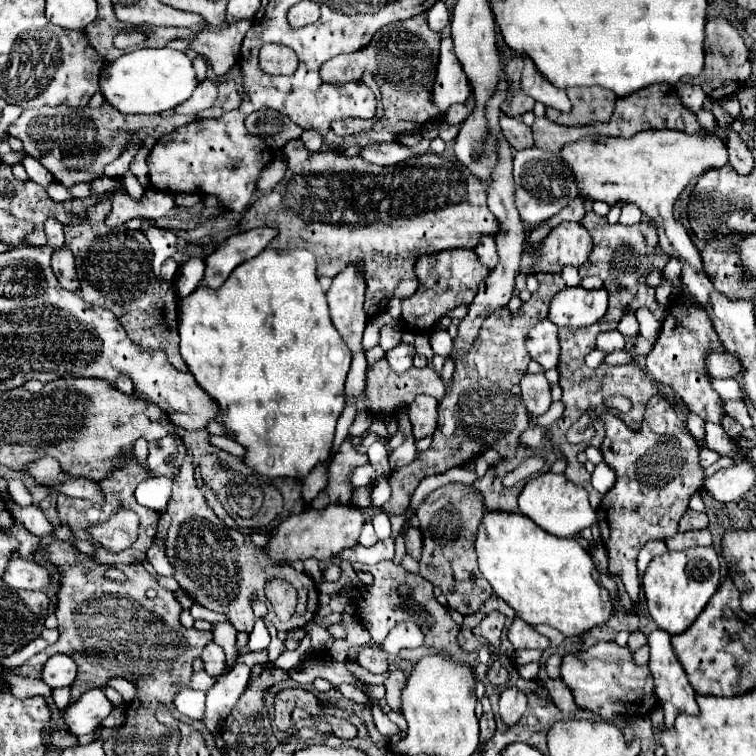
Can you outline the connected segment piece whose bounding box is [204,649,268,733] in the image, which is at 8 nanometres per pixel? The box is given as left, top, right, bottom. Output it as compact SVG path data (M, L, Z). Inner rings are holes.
M268 650L249 652L236 659L236 665L224 673L206 693L206 711L204 725L214 733L222 721L230 715L238 697L248 687L248 675L254 665L268 662Z

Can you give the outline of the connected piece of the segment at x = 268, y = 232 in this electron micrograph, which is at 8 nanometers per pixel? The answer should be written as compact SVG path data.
M266 227L250 229L228 237L220 245L216 245L214 251L206 257L206 269L200 287L220 289L240 263L262 253L272 239L274 239L274 229Z

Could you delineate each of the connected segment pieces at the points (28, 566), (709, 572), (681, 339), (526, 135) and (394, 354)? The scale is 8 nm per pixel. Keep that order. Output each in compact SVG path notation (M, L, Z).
M12 557L8 561L6 573L2 575L2 581L14 589L44 589L50 583L50 575L44 567L40 567L36 561L28 561L22 557Z
M712 547L706 549L686 549L682 553L668 551L662 557L650 561L646 573L642 575L642 587L646 593L648 613L656 625L670 635L684 633L696 617L704 611L706 603L720 585L720 563Z
M680 293L676 297L676 303L668 307L660 337L646 357L646 369L658 383L672 387L692 413L700 415L704 421L720 423L724 411L720 407L720 397L712 391L708 383L710 377L704 367L704 357L708 351L724 351L724 349L706 313L702 313L702 309L698 309L686 293Z
M500 115L500 129L502 129L504 139L506 139L514 149L526 149L526 147L534 145L532 129L530 129L528 125L524 125L522 119L508 117L508 115Z
M396 345L392 351L386 353L386 359L390 363L390 367L396 371L396 373L404 373L412 367L412 361L414 361L414 355L416 355L416 349L414 345Z

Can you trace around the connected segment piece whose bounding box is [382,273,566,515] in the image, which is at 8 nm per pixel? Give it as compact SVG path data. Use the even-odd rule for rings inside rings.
M538 273L536 277L540 287L536 293L532 293L532 299L522 303L516 313L510 313L506 307L496 309L484 321L470 353L456 363L448 395L440 401L438 429L432 437L430 449L418 453L410 465L390 475L392 497L382 507L382 511L388 515L406 513L412 493L422 479L442 475L452 467L464 465L486 449L496 449L504 459L514 459L518 437L528 427L526 407L522 405L520 397L520 379L526 375L526 367L530 363L530 353L526 351L526 333L548 315L554 295L566 287L560 275Z

